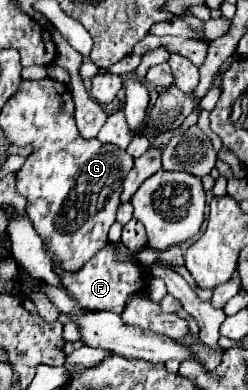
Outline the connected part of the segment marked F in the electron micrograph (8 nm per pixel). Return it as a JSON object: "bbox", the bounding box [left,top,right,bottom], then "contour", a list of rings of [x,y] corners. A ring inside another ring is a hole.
{"bbox":[60,245,140,313],"contour":[[[106,245],[102,251],[98,251],[98,255],[94,255],[94,259],[90,259],[90,263],[86,263],[86,267],[82,267],[82,271],[78,271],[78,275],[62,275],[60,277],[64,287],[74,293],[74,297],[80,301],[80,305],[86,311],[114,311],[120,313],[124,309],[124,301],[126,297],[140,289],[140,273],[132,263],[120,263],[114,259],[114,253],[110,249],[110,245]]]}

